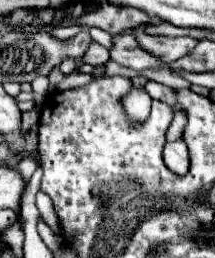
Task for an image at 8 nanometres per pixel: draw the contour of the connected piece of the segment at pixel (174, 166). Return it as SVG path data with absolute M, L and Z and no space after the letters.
M182 138L176 142L168 142L164 146L164 162L174 174L186 174L190 168L190 158L188 158L188 146L184 144Z

